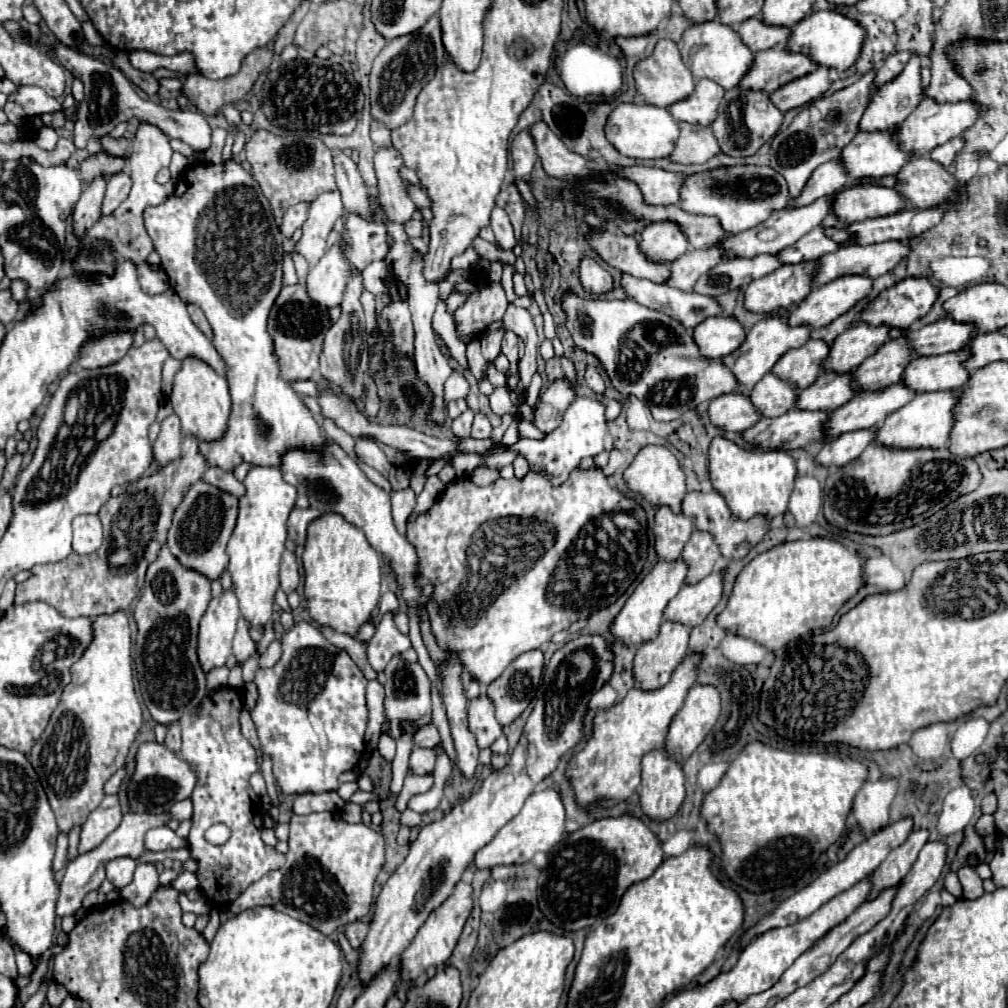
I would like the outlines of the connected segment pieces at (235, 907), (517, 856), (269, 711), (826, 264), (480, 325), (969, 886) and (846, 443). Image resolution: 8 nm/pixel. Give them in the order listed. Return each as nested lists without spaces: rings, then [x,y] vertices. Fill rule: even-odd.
[[[323,811],[323,813],[309,813],[309,815],[291,815],[291,833],[289,833],[289,851],[285,853],[287,861],[281,869],[269,871],[265,877],[249,885],[231,905],[229,909],[233,913],[241,913],[245,909],[257,907],[257,905],[269,905],[277,911],[283,911],[299,921],[311,923],[311,927],[323,931],[325,935],[331,935],[339,927],[363,919],[373,901],[373,885],[379,875],[379,871],[385,865],[385,843],[383,835],[373,831],[371,827],[359,823],[351,825],[343,821],[339,811]]]
[[[545,787],[541,791],[535,791],[527,797],[523,809],[487,843],[487,847],[479,849],[473,859],[475,869],[491,869],[495,865],[521,865],[533,859],[535,853],[543,851],[549,853],[555,843],[565,835],[565,805],[561,791],[555,787]]]
[[[299,621],[287,629],[281,637],[281,645],[283,655],[277,665],[271,669],[259,669],[255,675],[259,699],[251,711],[251,719],[255,721],[261,749],[271,755],[273,775],[283,793],[299,795],[307,791],[337,791],[339,775],[353,769],[365,753],[363,735],[369,715],[365,705],[367,679],[345,651],[331,645],[321,631],[307,621]]]
[[[885,241],[885,243],[875,243],[875,245],[847,245],[847,247],[839,247],[833,253],[823,255],[823,271],[819,271],[819,283],[815,283],[815,287],[825,285],[841,275],[867,275],[871,279],[877,279],[889,271],[895,269],[895,265],[899,261],[903,261],[909,255],[909,245],[905,241]]]
[[[483,279],[477,285],[477,289],[469,295],[467,303],[453,313],[457,325],[457,337],[463,343],[467,343],[469,333],[485,333],[485,329],[493,321],[503,319],[507,305],[509,303],[503,285]]]
[[[961,867],[961,869],[957,871],[957,875],[959,875],[959,881],[961,881],[961,885],[963,885],[963,895],[965,895],[965,899],[979,899],[979,897],[985,893],[985,889],[983,889],[983,879],[975,873],[973,867]]]
[[[877,427],[843,433],[833,441],[827,441],[817,453],[817,459],[825,467],[833,467],[833,465],[843,467],[851,459],[857,459],[865,451],[865,447],[875,441],[875,437],[877,437]]]

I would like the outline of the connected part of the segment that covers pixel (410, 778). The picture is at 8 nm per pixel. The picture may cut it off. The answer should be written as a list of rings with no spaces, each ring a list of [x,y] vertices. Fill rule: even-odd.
[[[407,775],[403,789],[395,801],[395,807],[399,813],[403,813],[407,809],[407,801],[411,799],[411,795],[417,793],[425,793],[433,787],[433,775]]]

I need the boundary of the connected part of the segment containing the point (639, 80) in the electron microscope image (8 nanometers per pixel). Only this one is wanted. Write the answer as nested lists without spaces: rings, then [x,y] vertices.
[[[663,39],[655,45],[655,51],[651,57],[639,61],[635,65],[635,85],[637,85],[637,93],[641,93],[647,103],[651,105],[657,105],[657,107],[669,107],[677,101],[683,101],[687,99],[693,89],[695,89],[695,77],[693,73],[689,71],[689,67],[683,63],[681,59],[681,51],[679,51],[679,45],[675,41],[669,41],[669,39]]]

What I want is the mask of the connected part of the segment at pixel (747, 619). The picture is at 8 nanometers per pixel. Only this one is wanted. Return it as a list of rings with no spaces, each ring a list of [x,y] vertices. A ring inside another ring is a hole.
[[[825,537],[775,545],[743,567],[717,623],[777,651],[815,629],[827,629],[837,611],[863,587],[863,565],[865,557]]]

